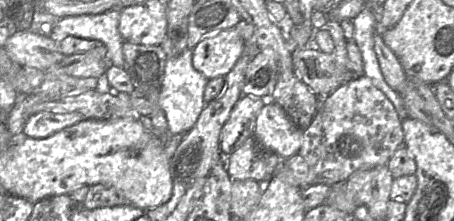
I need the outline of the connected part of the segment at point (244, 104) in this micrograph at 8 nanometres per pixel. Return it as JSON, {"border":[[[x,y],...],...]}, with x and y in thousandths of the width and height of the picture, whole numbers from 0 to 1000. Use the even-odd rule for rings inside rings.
{"border":[[[559,430],[531,434],[487,584],[482,661],[493,765],[502,769],[504,706],[557,611],[564,534],[584,457]]]}

